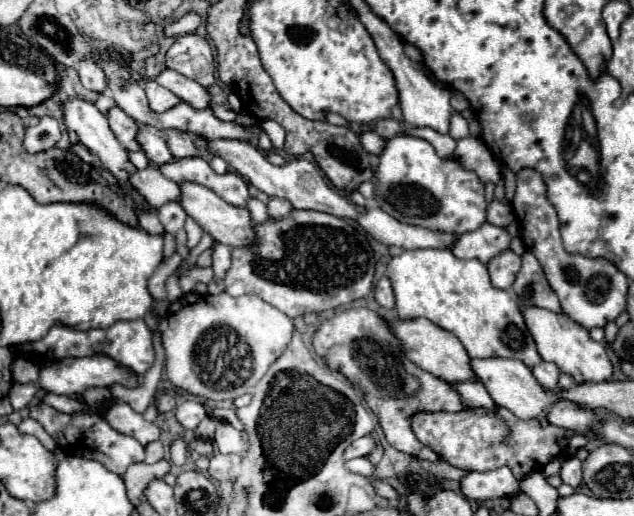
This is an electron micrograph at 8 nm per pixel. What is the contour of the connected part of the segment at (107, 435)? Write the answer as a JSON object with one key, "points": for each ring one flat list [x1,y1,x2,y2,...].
{"points":[[38,404,38,406,30,408,30,418,40,422,42,428,54,438,58,448,62,448,66,454,80,456,86,460,96,460,118,476,124,476,124,472,130,464,144,462,144,456,146,456,144,446,136,438,120,434,114,428,110,428,110,424,104,420,104,416,90,408,84,408,84,410,72,412,72,414,62,414,58,410,50,408,48,404]]}

